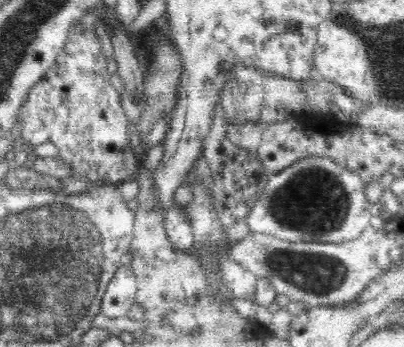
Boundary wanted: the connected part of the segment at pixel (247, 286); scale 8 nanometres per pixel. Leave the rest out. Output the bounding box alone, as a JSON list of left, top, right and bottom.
[221,258,255,302]

